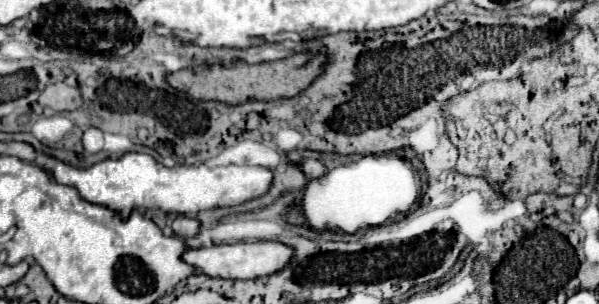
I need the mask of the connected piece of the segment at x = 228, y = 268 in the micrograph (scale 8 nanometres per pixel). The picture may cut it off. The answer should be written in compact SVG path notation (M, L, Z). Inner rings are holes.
M258 241L258 243L234 243L234 245L212 245L200 249L186 249L182 259L200 269L200 273L208 277L224 277L224 279L256 279L276 269L282 269L292 257L292 249L276 243L276 241Z

